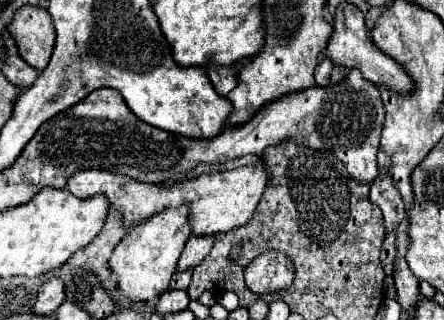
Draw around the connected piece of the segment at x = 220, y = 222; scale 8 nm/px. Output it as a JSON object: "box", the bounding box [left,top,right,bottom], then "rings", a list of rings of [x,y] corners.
{"box":[67,162,267,236],"rings":[[[259,162],[255,166],[243,166],[237,170],[201,174],[197,178],[181,180],[173,186],[159,186],[159,184],[153,186],[121,174],[111,174],[101,170],[83,170],[69,178],[67,190],[77,198],[91,198],[97,194],[107,196],[111,208],[115,208],[121,214],[121,222],[127,230],[133,230],[135,226],[143,224],[147,218],[151,218],[159,210],[187,206],[191,236],[213,236],[219,232],[231,232],[233,228],[245,226],[253,218],[253,212],[263,196],[265,184],[267,184],[267,172],[263,168],[263,162]]]}

